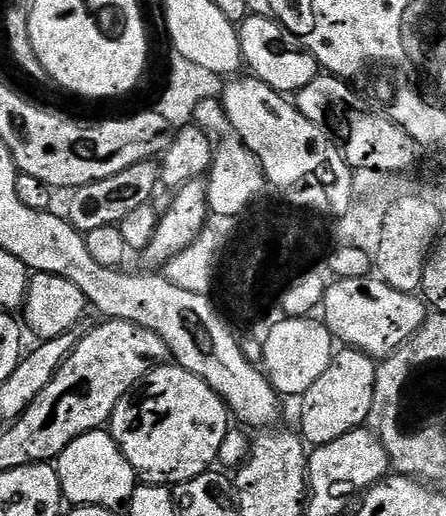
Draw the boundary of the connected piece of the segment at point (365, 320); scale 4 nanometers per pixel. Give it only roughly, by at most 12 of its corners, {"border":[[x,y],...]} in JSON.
{"border":[[336,278],[321,304],[334,338],[376,361],[427,320],[418,294]]}

